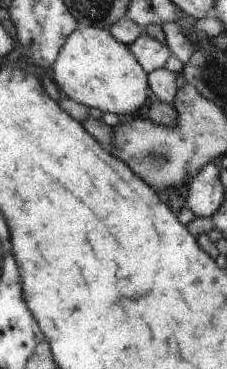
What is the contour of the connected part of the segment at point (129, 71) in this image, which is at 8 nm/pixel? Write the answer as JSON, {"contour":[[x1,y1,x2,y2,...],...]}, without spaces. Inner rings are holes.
{"contour":[[94,26,81,27,66,41,58,63,54,65,54,80,62,95,72,97,89,108,96,107,104,114,128,115,138,111,148,97,146,73,140,64,130,45,118,41,112,31]]}

